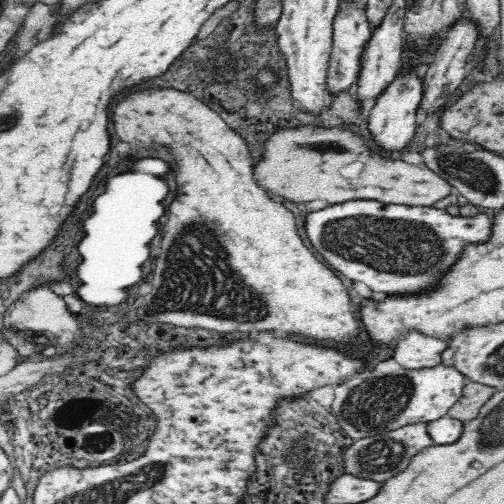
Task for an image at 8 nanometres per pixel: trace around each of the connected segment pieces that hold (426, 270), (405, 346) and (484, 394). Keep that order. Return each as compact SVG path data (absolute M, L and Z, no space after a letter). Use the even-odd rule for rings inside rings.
M350 200L322 210L310 212L304 218L304 230L310 244L320 256L350 280L360 280L374 292L414 292L432 286L432 280L450 266L468 242L480 242L490 234L490 218L483 213L474 216L449 214L446 209L432 206L384 204L376 200Z
M412 332L396 346L394 360L406 370L430 369L441 364L440 353L448 345Z
M466 382L464 388L462 388L462 396L448 410L447 416L461 420L463 423L476 419L480 414L481 408L496 392L495 389L483 386L477 382Z

